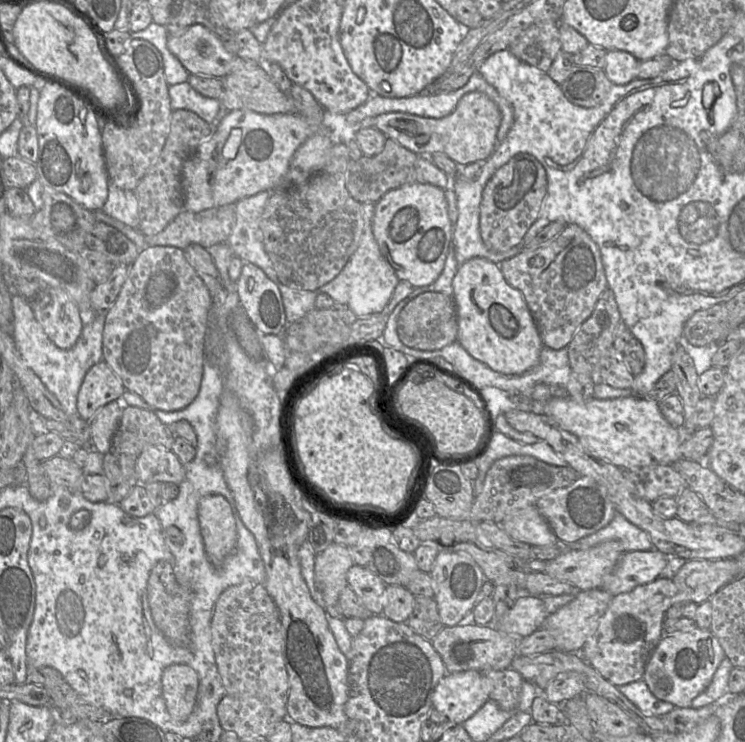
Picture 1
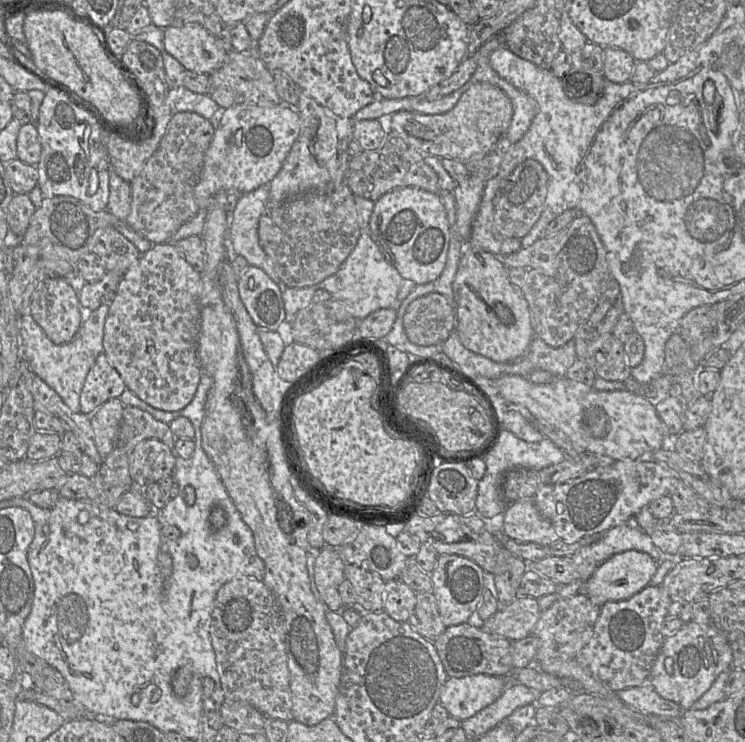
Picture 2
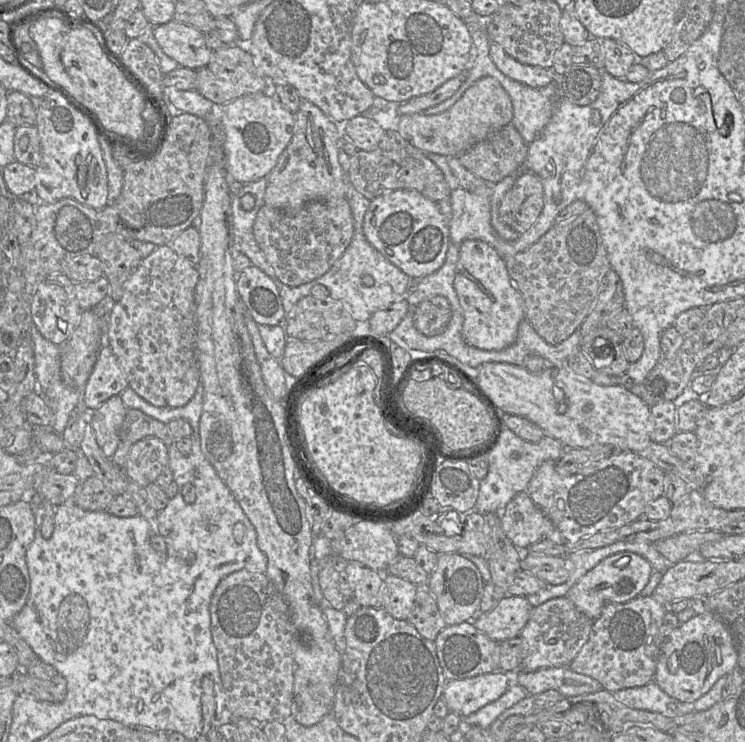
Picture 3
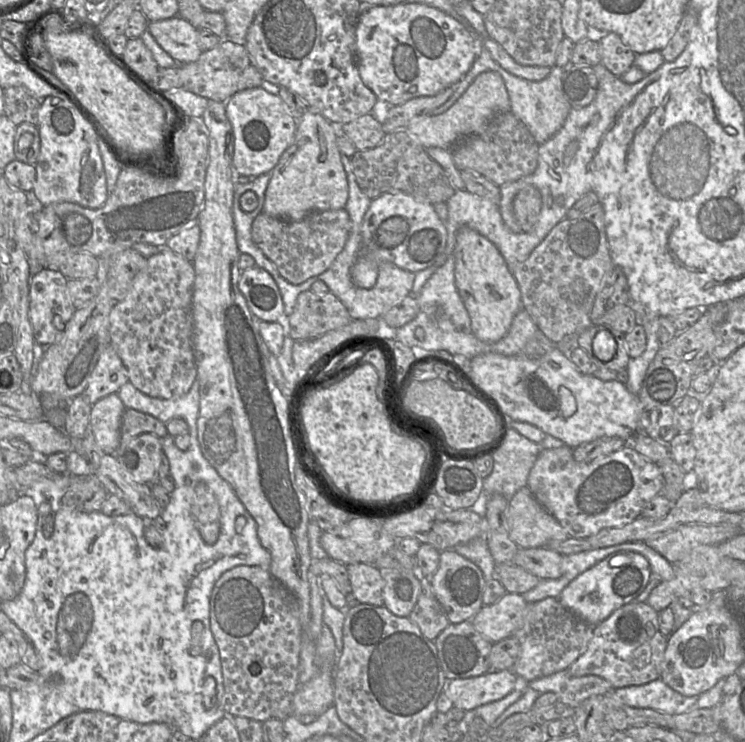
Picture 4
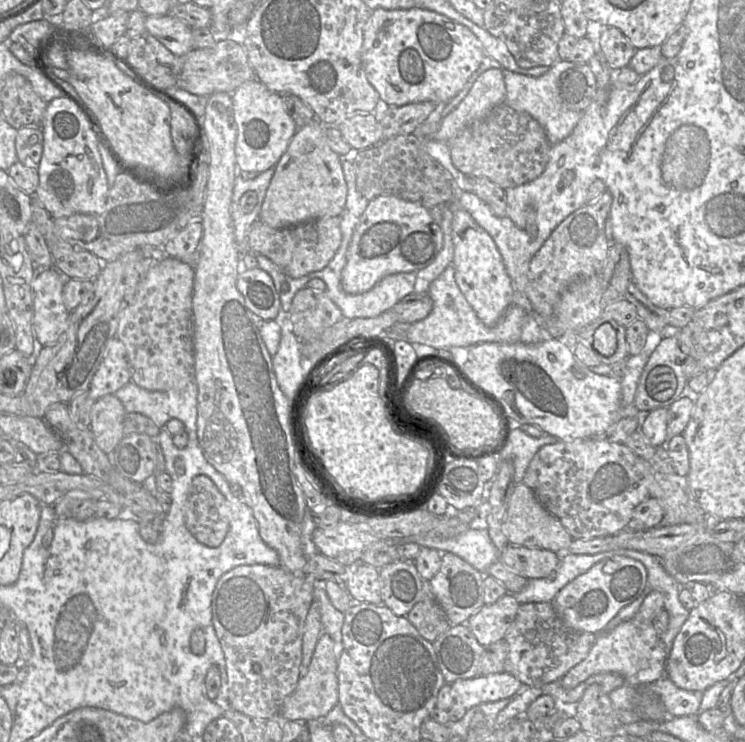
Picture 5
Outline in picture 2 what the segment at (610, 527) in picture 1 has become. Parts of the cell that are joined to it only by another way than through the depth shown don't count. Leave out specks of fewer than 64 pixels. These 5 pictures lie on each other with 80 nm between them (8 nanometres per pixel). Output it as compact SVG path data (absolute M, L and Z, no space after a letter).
M633 522L609 529L596 542L577 550L572 558L576 564L600 564L614 554L627 550L647 553L658 563L663 559L661 551L654 545L651 537Z

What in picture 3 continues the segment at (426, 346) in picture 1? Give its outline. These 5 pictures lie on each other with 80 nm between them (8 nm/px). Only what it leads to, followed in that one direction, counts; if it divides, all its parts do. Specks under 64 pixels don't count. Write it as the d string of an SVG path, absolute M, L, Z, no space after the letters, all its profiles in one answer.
M433 296L421 302L414 314L416 330L426 336L437 336L447 328L452 311L448 300L444 296Z

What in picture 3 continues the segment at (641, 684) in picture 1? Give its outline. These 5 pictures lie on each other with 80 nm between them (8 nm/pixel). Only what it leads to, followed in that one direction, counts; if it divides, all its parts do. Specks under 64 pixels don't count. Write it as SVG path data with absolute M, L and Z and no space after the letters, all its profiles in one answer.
M654 681L640 687L618 690L615 698L629 708L675 717L694 712L694 703L680 702L668 696Z

